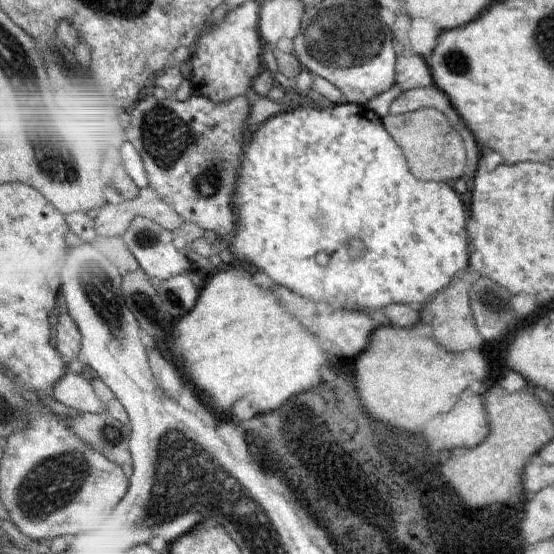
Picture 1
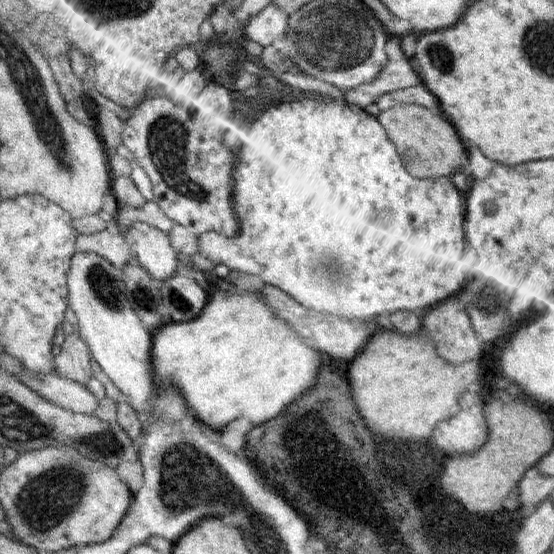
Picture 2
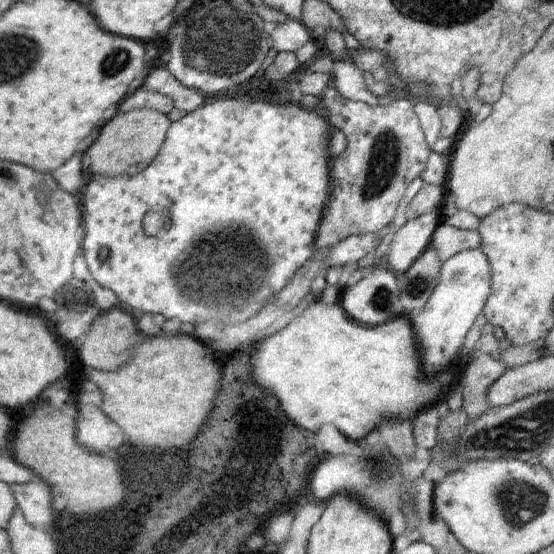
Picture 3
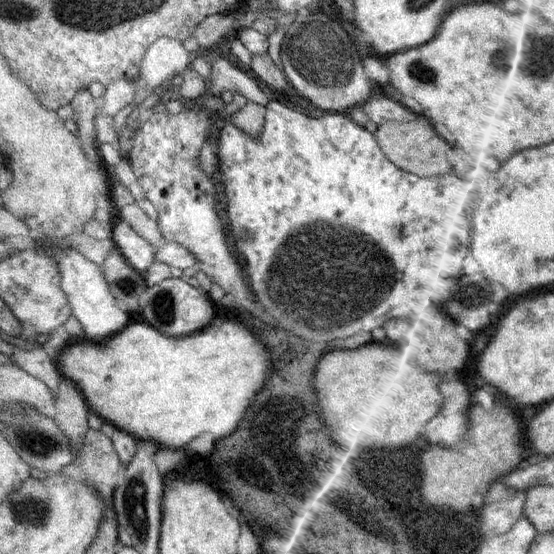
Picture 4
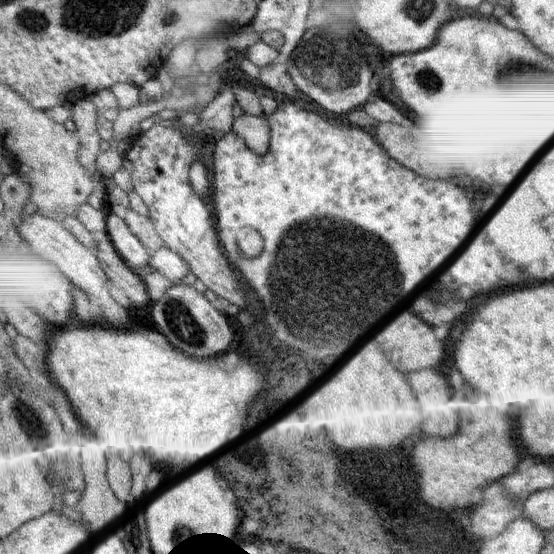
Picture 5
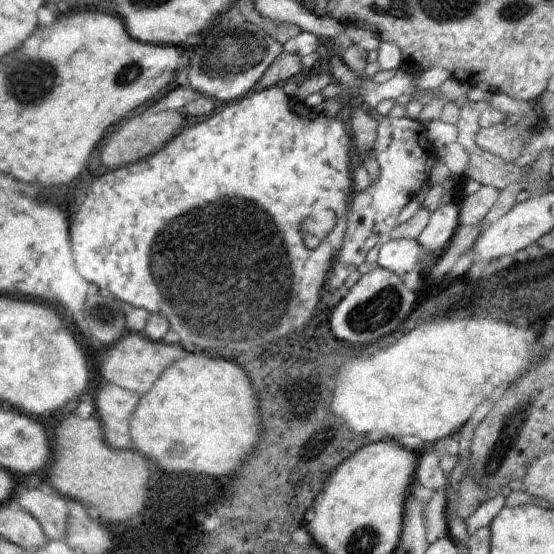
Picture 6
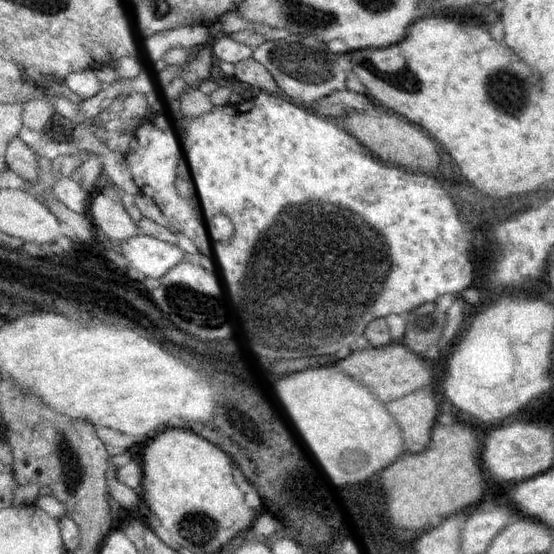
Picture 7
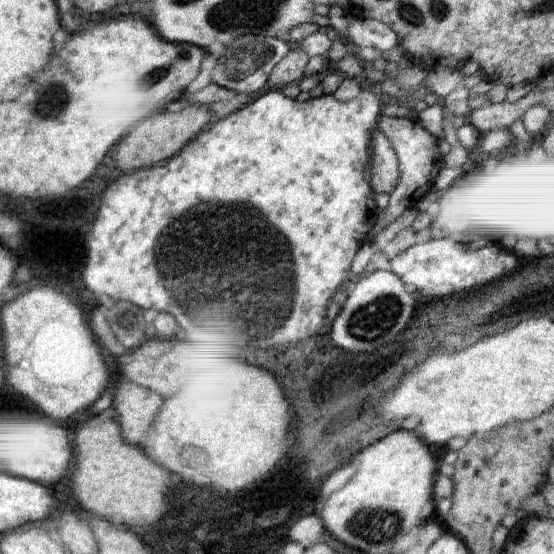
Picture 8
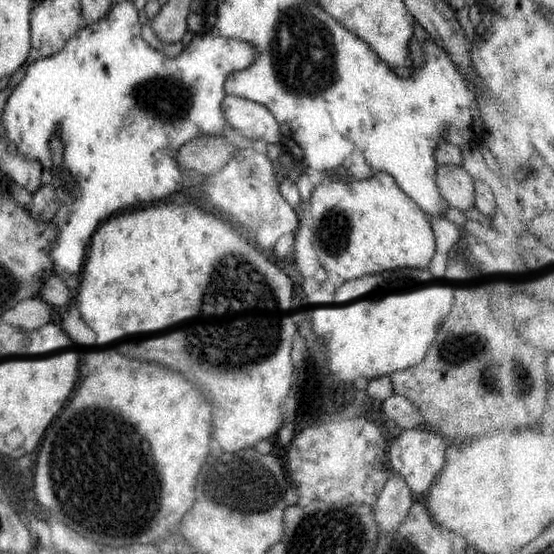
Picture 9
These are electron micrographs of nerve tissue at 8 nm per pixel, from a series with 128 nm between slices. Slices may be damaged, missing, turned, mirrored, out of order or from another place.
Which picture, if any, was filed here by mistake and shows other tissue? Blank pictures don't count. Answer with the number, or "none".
9

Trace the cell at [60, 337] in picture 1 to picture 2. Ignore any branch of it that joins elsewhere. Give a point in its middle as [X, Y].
[73, 362]

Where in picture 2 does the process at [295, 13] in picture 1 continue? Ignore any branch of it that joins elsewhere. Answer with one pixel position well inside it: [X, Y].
[274, 24]

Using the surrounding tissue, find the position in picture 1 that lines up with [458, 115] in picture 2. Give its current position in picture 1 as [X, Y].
[462, 117]

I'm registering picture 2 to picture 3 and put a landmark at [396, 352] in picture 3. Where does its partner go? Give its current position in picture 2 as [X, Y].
[161, 354]

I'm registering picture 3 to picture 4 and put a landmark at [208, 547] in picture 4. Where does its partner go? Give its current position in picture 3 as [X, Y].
[339, 542]

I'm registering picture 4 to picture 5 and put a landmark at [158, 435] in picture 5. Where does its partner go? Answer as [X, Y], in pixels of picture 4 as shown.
[148, 418]

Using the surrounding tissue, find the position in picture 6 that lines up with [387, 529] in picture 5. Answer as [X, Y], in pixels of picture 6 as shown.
[170, 543]

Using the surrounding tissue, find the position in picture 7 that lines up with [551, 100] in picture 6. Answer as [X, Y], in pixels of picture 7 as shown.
[14, 95]

